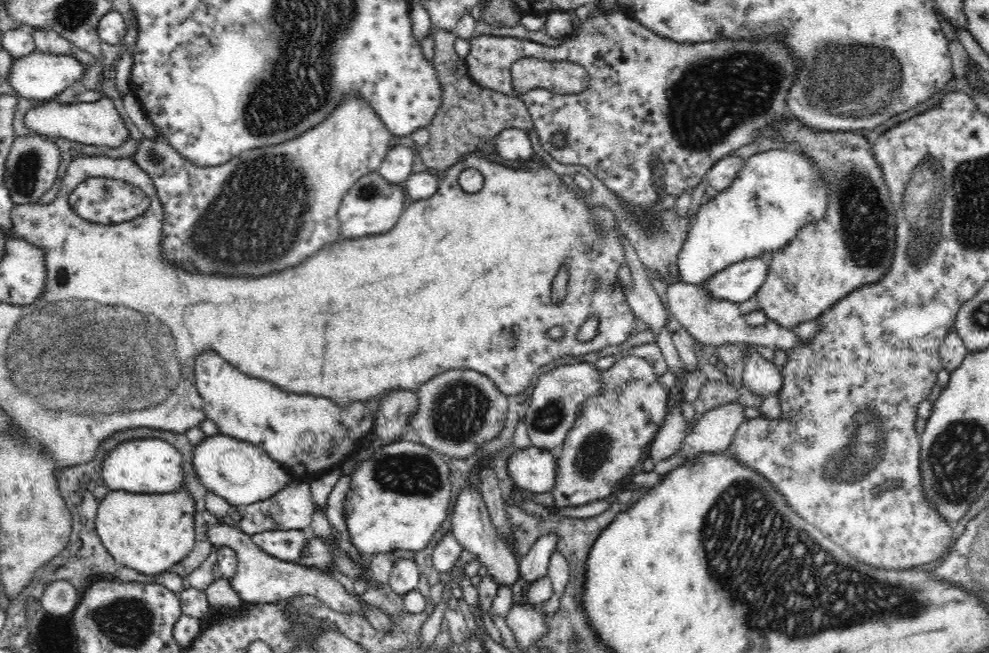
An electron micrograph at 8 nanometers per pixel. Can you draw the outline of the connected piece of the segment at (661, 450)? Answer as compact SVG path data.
M681 397L680 401L672 407L671 412L665 417L662 428L660 428L660 430L654 435L654 439L652 440L649 448L648 456L655 461L661 461L675 455L676 452L678 452L678 449L681 448L681 444L685 439L684 436L686 436L686 433L688 433L690 430L692 423L686 423L682 417L682 414L680 413L680 403L682 401L685 400Z

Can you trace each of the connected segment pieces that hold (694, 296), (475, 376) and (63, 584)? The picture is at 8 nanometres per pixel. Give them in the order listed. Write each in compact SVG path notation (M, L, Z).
M672 283L666 287L668 306L672 314L683 324L684 328L700 342L700 346L720 346L721 344L736 344L746 342L790 350L798 344L800 339L794 331L780 326L775 320L766 317L766 322L760 326L750 326L746 317L738 309L738 304L728 301L712 299L702 285Z
M472 370L440 373L424 386L420 386L417 397L419 405L409 426L418 432L422 444L452 458L468 458L476 452L476 448L495 439L503 431L506 414L510 411L510 397L502 394L486 376Z
M54 580L43 589L38 602L49 614L68 615L79 604L80 591L69 580Z

